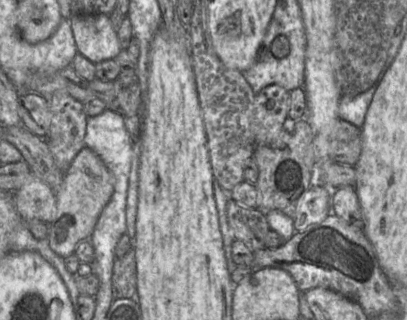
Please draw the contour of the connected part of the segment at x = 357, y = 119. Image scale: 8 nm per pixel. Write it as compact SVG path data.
M384 68L380 72L376 82L368 90L357 95L341 96L338 105L339 118L352 123L358 128L363 126L374 93L385 75L385 73L382 73Z

